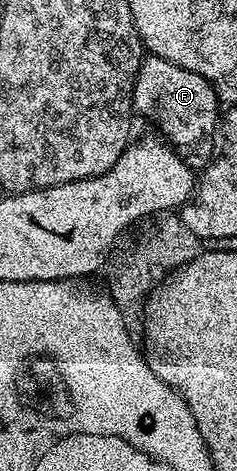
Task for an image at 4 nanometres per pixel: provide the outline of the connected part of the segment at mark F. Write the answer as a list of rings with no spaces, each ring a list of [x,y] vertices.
[[[152,56],[142,57],[141,67],[137,73],[137,82],[133,85],[133,104],[138,115],[150,118],[158,126],[160,137],[172,146],[176,154],[183,158],[192,159],[193,146],[199,142],[199,134],[208,128],[209,122],[216,121],[219,114],[219,99],[215,88],[199,72],[185,70],[182,66],[176,66],[174,62],[168,62],[162,58]]]

